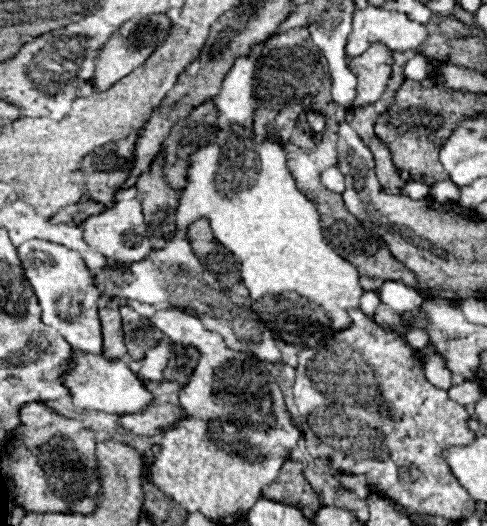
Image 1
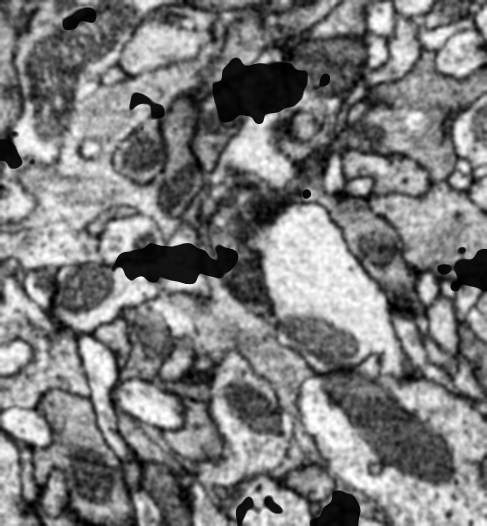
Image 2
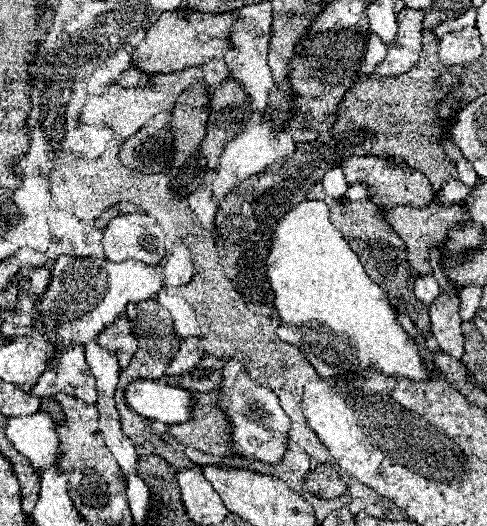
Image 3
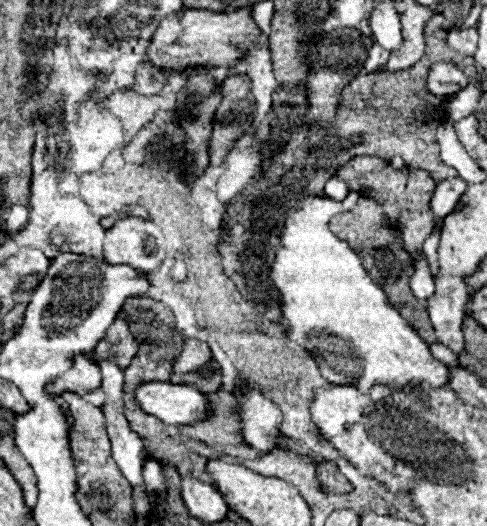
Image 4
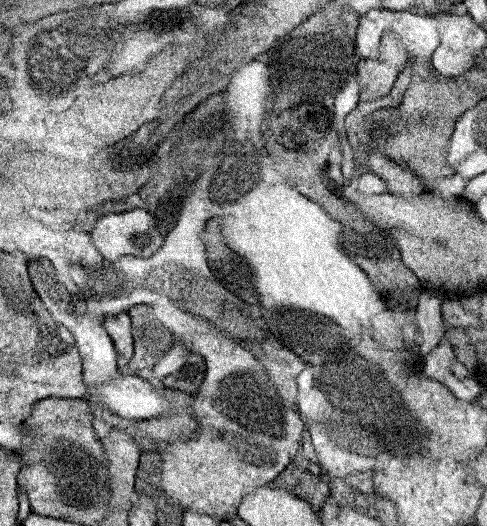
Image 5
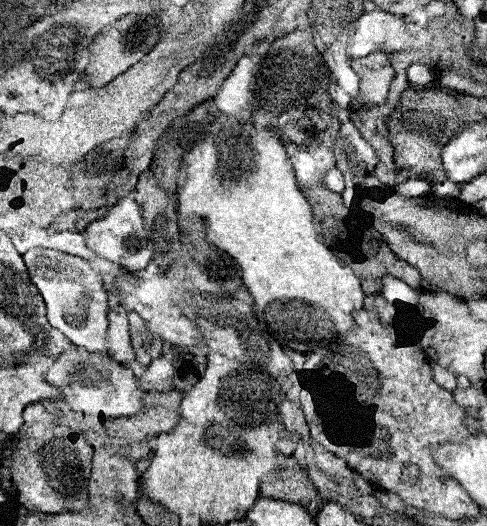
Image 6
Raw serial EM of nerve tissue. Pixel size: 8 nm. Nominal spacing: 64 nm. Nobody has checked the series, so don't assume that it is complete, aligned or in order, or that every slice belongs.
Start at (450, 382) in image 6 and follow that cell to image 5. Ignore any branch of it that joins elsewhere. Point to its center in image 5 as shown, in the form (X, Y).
(438, 365)

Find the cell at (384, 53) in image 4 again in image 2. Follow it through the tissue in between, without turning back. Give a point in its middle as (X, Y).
(377, 48)

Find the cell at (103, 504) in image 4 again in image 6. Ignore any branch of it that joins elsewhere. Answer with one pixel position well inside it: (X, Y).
(47, 466)

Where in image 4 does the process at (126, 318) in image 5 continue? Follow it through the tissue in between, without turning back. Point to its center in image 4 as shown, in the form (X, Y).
(118, 345)

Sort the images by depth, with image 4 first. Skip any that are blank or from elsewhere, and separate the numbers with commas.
4, 3, 2, 5, 1, 6

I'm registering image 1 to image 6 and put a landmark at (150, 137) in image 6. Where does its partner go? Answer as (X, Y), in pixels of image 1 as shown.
(151, 138)

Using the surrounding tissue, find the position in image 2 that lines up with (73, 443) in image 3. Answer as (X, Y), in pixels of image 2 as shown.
(75, 435)

